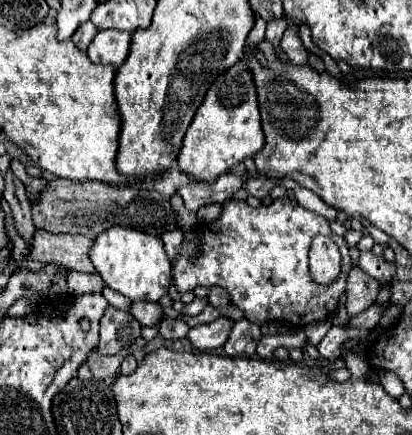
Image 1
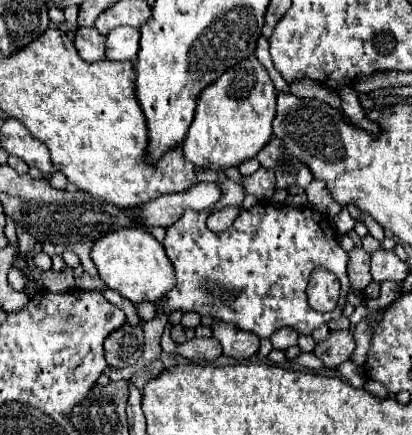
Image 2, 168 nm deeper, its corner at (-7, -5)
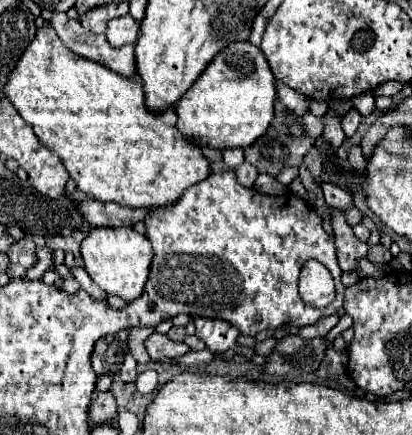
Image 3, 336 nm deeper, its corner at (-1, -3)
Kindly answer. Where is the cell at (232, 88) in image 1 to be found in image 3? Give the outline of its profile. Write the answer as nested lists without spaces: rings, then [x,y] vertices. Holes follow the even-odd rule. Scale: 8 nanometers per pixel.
[[[248,40],[232,42],[214,56],[210,66],[206,66],[204,74],[200,74],[194,86],[190,86],[190,90],[178,100],[176,104],[178,128],[182,128],[182,132],[196,144],[208,144],[210,148],[216,150],[246,148],[250,146],[250,142],[254,142],[254,138],[260,138],[268,130],[270,120],[274,118],[274,100],[276,100],[274,74],[264,52],[258,46],[250,44]]]

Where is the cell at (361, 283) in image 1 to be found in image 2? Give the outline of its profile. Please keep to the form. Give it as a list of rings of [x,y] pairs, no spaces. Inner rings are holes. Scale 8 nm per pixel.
[[[354,248],[350,252],[348,276],[350,276],[350,286],[352,286],[354,292],[364,292],[366,286],[372,282],[372,276],[370,276],[370,254],[366,254],[362,248]]]

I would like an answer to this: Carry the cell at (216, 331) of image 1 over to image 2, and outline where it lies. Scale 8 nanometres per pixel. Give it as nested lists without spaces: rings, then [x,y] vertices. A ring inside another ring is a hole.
[[[167,323],[164,334],[162,334],[162,350],[164,352],[176,352],[190,360],[216,360],[222,354],[222,346],[216,338],[192,338],[190,342],[174,344],[170,340],[170,329],[171,325]]]

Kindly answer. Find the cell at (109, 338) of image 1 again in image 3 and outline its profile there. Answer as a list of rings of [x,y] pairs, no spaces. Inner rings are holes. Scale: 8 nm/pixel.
[[[126,330],[100,338],[92,352],[92,370],[96,372],[96,376],[116,374],[124,362],[126,352],[128,352],[128,332]]]

